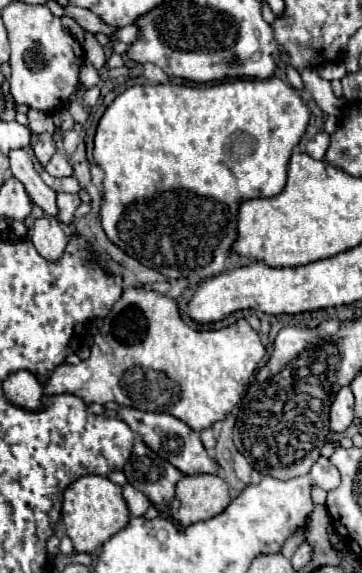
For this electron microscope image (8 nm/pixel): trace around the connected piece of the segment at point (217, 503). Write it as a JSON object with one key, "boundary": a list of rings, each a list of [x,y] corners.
{"boundary":[[[184,475],[176,485],[170,515],[178,525],[188,527],[222,513],[228,503],[228,483],[218,475]]]}

